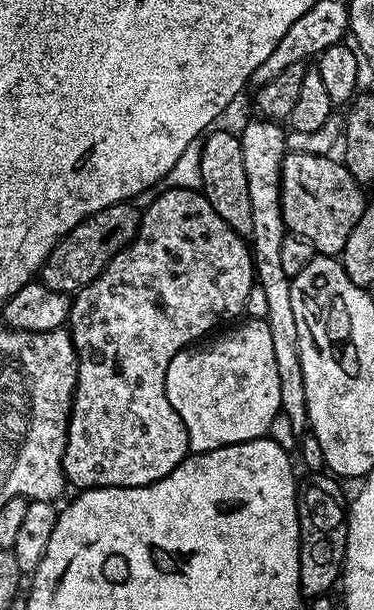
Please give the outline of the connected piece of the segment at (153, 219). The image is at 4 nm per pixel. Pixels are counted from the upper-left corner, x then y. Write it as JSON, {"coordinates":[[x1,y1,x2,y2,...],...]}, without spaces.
{"coordinates":[[189,188,160,190,153,203,141,211,139,232,135,235,134,241,128,247,124,247,122,251,118,251,104,271,92,283,85,285,80,291,74,292,71,299,69,330,79,364,77,365,75,396,71,399,71,415,67,418,67,444,63,454,63,476,67,478,68,484,72,488,74,486,75,489,86,489,88,487,149,485,153,481,173,473,173,469,177,469,180,461,187,458,189,454,187,430,181,417,177,417,177,409,173,409,173,405,169,405,169,397,165,393,165,373,169,369,169,361,173,361,173,357,178,351,210,336,216,330,214,327,222,319,238,320,247,310,249,289,253,289,255,282,257,282,255,263,251,260,248,240,244,236,238,235,233,229,229,229,229,225,225,225,225,221,221,221,221,217,217,217,217,209,213,209,213,205,209,205,202,190]]}

